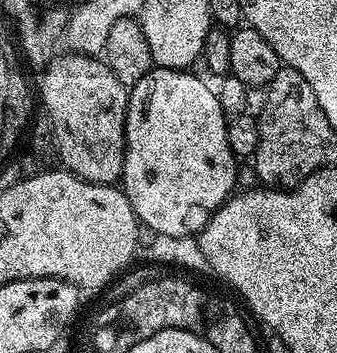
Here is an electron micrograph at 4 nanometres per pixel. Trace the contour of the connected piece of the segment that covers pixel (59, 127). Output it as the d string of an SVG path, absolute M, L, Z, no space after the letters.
M61 54L41 74L40 102L50 113L50 126L54 129L52 145L57 161L85 182L101 186L117 183L122 176L122 161L126 155L127 86L116 80L105 61L89 54Z

